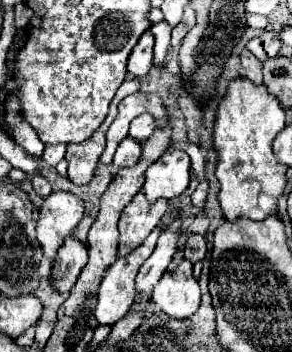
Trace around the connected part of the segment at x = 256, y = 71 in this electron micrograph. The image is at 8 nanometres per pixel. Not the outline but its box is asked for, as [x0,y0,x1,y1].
[240,49,262,85]

